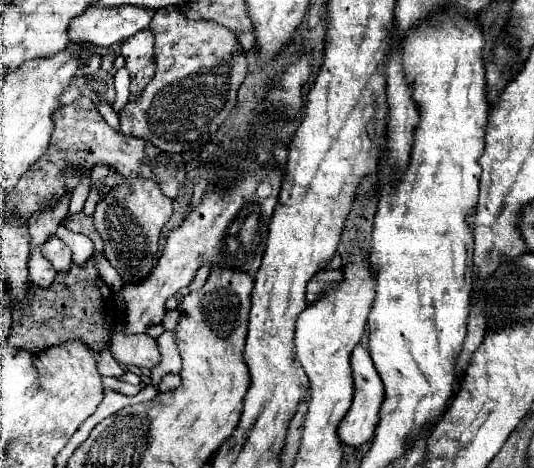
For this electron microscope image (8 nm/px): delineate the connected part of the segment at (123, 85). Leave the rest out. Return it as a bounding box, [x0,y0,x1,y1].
[113,68,131,112]

